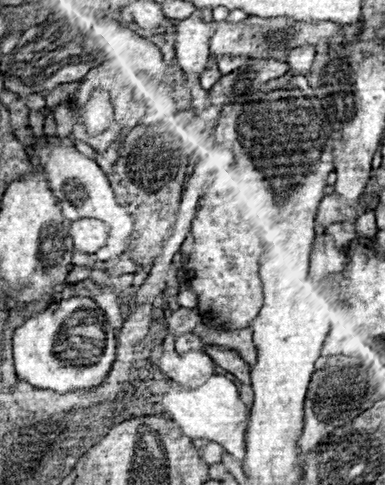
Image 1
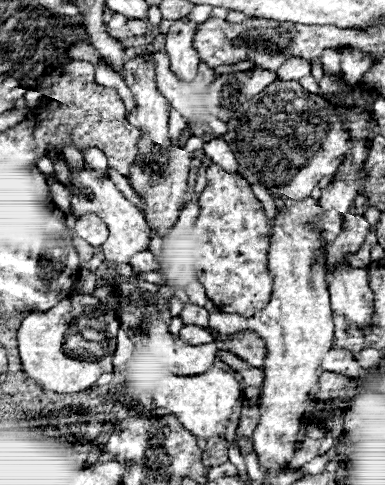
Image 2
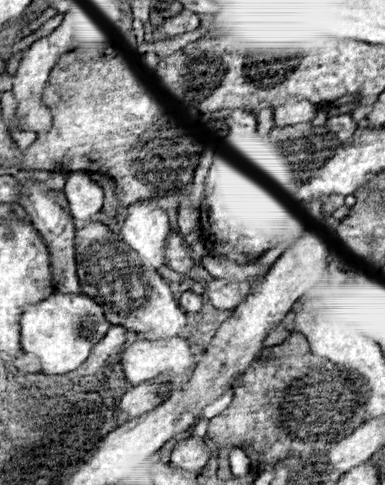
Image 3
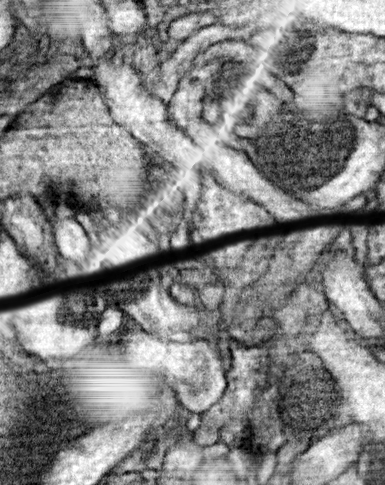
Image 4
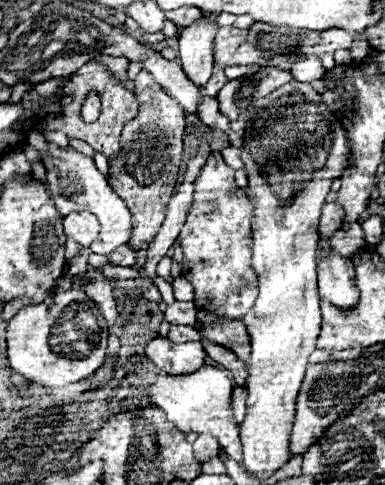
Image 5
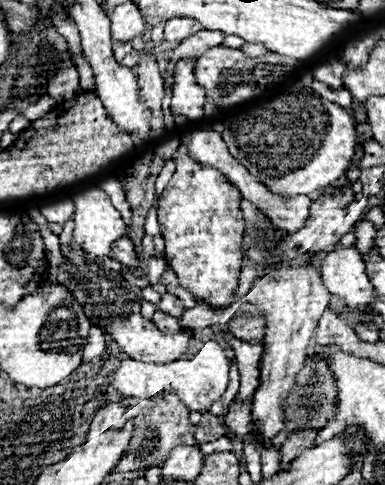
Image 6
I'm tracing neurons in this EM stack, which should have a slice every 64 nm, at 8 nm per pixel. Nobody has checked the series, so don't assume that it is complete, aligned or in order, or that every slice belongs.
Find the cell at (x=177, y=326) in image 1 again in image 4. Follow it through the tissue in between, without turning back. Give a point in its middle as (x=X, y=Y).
(x=195, y=280)

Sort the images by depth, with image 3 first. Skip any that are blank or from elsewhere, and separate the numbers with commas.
3, 4, 6, 2, 5, 1

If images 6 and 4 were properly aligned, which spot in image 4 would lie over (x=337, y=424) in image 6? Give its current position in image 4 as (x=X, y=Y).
(x=332, y=424)

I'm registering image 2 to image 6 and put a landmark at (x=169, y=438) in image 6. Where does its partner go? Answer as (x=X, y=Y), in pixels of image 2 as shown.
(x=176, y=466)

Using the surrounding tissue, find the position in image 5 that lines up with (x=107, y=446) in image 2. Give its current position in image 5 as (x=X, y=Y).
(x=95, y=441)

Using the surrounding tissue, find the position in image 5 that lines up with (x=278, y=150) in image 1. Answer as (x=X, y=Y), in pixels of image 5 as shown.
(x=284, y=156)

